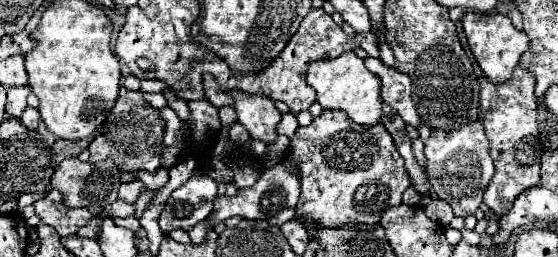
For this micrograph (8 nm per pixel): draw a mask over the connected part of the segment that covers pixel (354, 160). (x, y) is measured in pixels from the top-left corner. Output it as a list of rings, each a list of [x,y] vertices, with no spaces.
[[[323,110],[309,126],[297,128],[283,160],[301,178],[297,216],[315,228],[379,224],[383,212],[399,206],[403,192],[411,186],[385,126],[355,124],[341,110]]]

